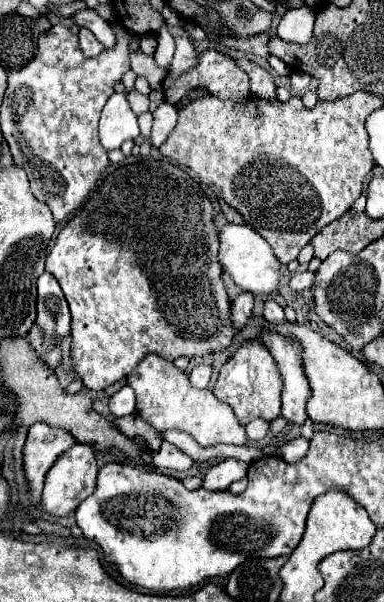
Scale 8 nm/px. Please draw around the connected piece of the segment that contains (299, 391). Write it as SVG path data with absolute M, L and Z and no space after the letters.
M259 332L261 344L271 352L281 380L283 380L283 392L281 392L281 416L291 424L303 424L307 420L307 402L311 398L311 386L303 370L303 348L297 340L291 340L289 336L281 336L277 332Z

